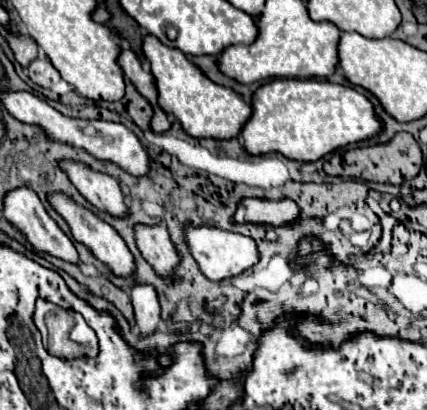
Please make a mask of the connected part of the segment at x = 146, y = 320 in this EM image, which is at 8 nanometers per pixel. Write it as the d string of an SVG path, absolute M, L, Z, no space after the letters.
M136 285L132 289L132 305L134 305L134 319L140 335L148 337L160 327L160 305L154 287Z

